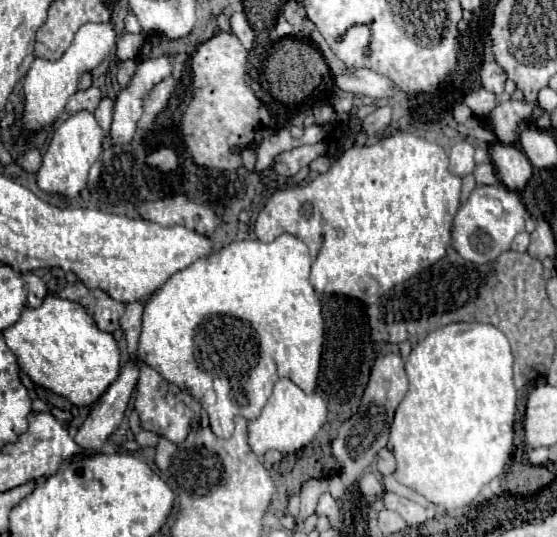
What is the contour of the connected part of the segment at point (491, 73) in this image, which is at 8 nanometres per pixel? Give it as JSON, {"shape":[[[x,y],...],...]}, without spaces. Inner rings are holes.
{"shape":[[[486,62],[482,66],[482,72],[480,72],[480,78],[482,78],[482,86],[490,92],[494,92],[496,96],[504,94],[504,84],[506,84],[506,72],[494,62]]]}

